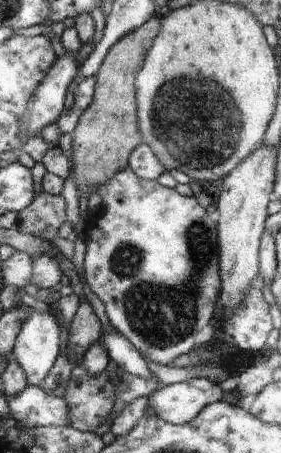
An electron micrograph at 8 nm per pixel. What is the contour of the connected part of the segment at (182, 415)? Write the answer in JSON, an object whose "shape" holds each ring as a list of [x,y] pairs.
{"shape":[[[187,381],[167,387],[163,385],[149,397],[149,409],[155,411],[155,415],[159,415],[165,423],[187,425],[201,413],[201,409],[223,399],[225,391],[219,389],[219,383]]]}

